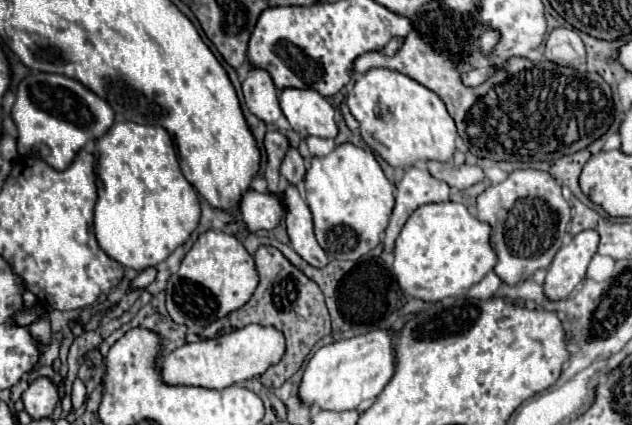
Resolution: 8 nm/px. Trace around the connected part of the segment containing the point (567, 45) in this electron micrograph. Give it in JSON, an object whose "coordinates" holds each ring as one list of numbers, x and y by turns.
{"coordinates":[[556,28,550,32,546,40,544,56,550,62,556,62,560,66,570,66,570,68,576,68,578,64,586,62,584,44,578,32,568,30,568,28]]}

